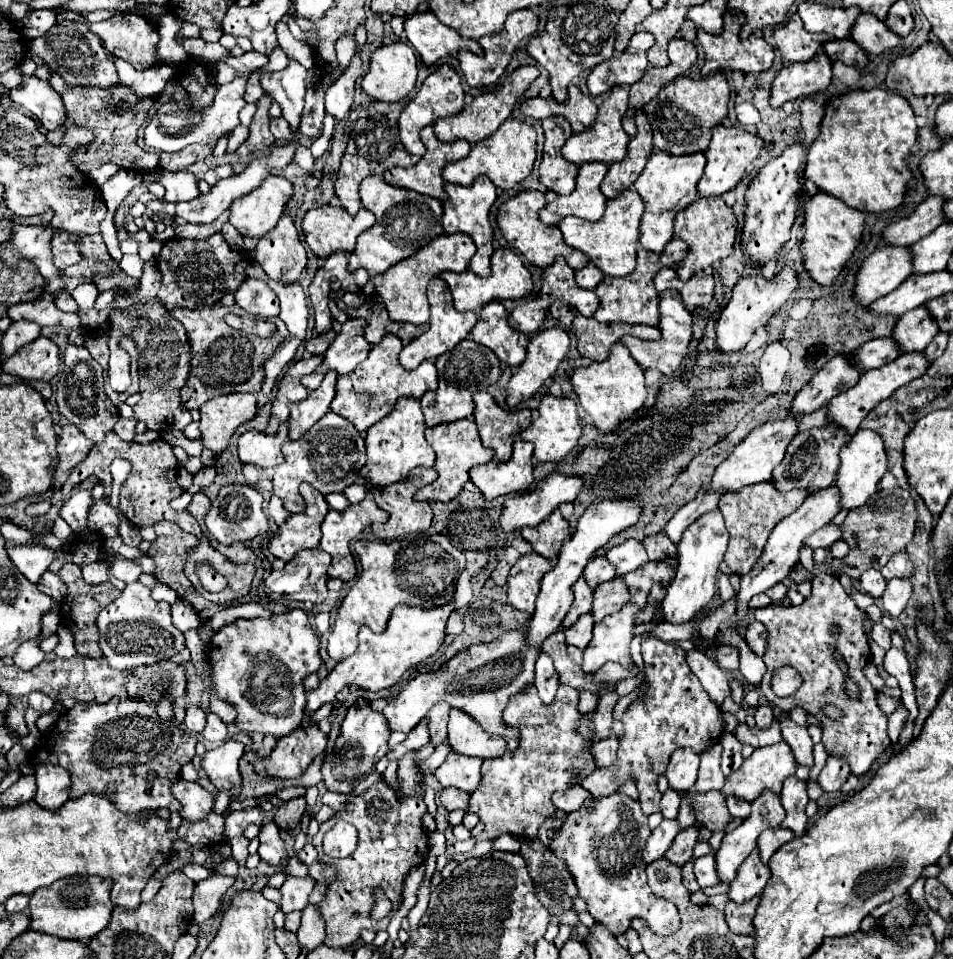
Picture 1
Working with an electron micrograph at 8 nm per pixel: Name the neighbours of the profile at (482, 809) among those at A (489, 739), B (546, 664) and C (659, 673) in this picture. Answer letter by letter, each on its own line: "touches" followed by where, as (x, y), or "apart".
A: touches (490, 757)
B: touches (540, 697)
C: touches (586, 776)

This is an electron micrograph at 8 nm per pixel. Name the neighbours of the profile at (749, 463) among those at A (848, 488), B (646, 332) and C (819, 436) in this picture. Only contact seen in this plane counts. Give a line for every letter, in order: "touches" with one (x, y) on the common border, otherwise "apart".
A: apart
B: apart
C: touches (783, 455)

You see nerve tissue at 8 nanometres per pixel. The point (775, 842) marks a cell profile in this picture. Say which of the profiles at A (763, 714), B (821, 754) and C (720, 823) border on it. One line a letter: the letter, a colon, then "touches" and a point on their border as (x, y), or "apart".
A: apart
B: apart
C: apart

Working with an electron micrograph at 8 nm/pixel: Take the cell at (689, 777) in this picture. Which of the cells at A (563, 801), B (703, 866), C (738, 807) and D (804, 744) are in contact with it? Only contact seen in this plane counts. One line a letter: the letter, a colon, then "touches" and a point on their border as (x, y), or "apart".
A: apart
B: apart
C: apart
D: apart

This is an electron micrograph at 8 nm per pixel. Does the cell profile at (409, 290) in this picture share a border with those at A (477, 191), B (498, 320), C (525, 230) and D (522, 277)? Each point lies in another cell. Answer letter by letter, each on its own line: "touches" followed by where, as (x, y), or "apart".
A: touches (472, 241)
B: apart
C: apart
D: touches (451, 271)

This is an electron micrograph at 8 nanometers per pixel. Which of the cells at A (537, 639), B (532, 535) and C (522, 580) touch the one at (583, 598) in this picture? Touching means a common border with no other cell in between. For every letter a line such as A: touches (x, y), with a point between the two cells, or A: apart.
A: touches (572, 600)
B: apart
C: apart

